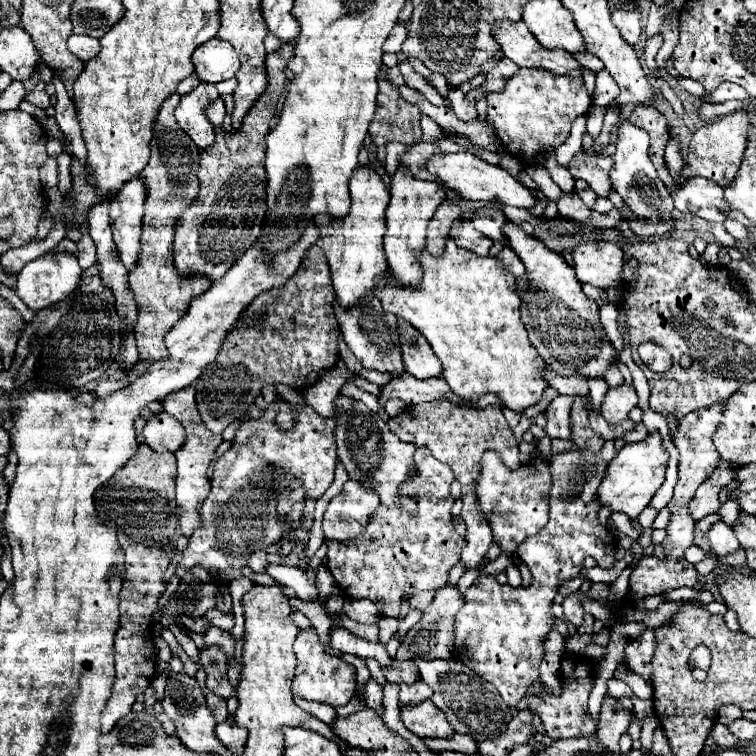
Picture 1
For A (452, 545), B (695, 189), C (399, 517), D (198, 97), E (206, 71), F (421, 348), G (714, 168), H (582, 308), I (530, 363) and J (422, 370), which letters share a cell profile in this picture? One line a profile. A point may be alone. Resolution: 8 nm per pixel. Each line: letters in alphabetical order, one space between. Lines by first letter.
A C
B
D
E
F J
G
H
I

